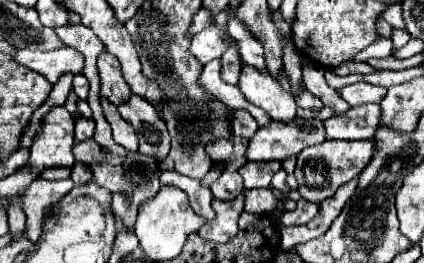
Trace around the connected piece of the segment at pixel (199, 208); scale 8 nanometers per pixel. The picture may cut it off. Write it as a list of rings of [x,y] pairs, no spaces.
[[[166,170],[166,172],[162,172],[160,182],[162,182],[162,184],[174,184],[174,186],[178,186],[180,190],[184,190],[184,192],[188,194],[190,206],[194,208],[196,214],[204,216],[206,220],[212,220],[212,218],[216,216],[214,210],[212,210],[212,206],[210,206],[210,202],[212,202],[214,196],[212,196],[210,188],[200,186],[198,180],[192,180],[192,178],[184,176],[184,174],[180,174],[180,172],[174,172],[174,170]]]

